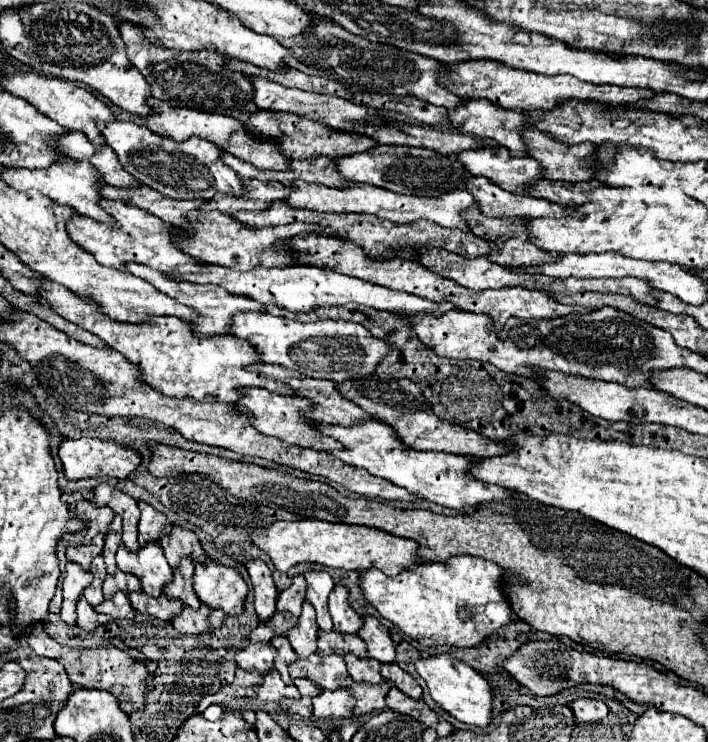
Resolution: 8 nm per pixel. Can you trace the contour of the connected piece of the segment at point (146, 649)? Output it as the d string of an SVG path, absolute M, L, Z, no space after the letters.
M145 640L143 646L139 646L139 650L141 650L149 660L161 660L161 658L165 656L165 648L161 648L161 646L153 644L153 642L147 642L147 640Z

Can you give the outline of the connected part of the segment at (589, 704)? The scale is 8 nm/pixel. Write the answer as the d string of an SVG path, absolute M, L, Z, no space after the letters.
M577 698L573 704L573 714L577 718L577 724L591 724L599 722L609 714L609 708L603 700L597 698Z

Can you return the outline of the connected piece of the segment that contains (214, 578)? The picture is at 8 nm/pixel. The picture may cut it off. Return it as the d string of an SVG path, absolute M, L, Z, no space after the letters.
M205 556L203 564L193 562L193 566L193 588L201 602L211 608L223 608L225 614L241 612L247 596L247 584L235 568L217 564L209 556Z

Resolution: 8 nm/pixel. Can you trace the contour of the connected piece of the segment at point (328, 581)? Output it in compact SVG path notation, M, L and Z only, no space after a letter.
M311 570L311 572L305 572L303 576L307 580L307 600L313 604L317 612L317 624L321 630L329 632L333 624L327 610L327 596L333 590L333 578L321 570Z

